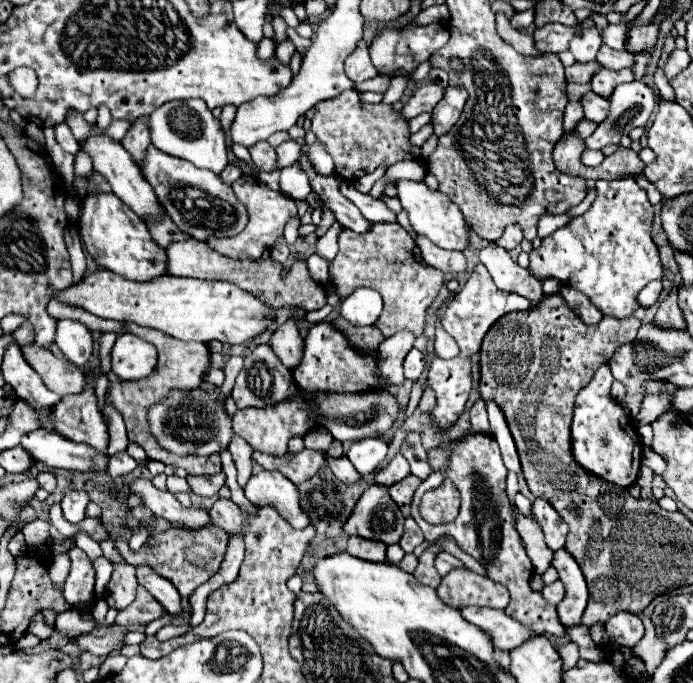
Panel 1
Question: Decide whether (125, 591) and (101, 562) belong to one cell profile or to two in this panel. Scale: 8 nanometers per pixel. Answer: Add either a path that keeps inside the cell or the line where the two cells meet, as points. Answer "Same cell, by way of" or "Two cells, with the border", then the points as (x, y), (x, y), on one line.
Two cells, with the border (104, 556), (114, 564), (114, 572), (111, 576), (111, 581), (109, 582), (109, 584), (107, 584), (107, 589), (104, 598)

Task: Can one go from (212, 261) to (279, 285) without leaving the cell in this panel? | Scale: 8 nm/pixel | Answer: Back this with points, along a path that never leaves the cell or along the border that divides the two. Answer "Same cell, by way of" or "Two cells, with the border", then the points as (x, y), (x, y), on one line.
Same cell, by way of (244, 273)

